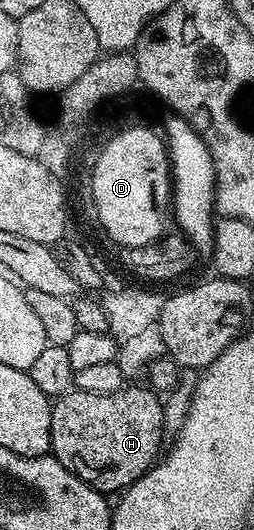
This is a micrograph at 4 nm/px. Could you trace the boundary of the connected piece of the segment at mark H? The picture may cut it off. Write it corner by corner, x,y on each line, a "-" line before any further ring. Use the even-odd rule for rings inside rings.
123,387
108,395
92,395
79,389
67,391
53,402
50,411
50,453
68,471
72,471
72,475
76,475
99,493
111,495
110,493
125,491
129,485
140,482
157,457
159,460
163,445
162,405
158,401
161,401
159,394
149,387

